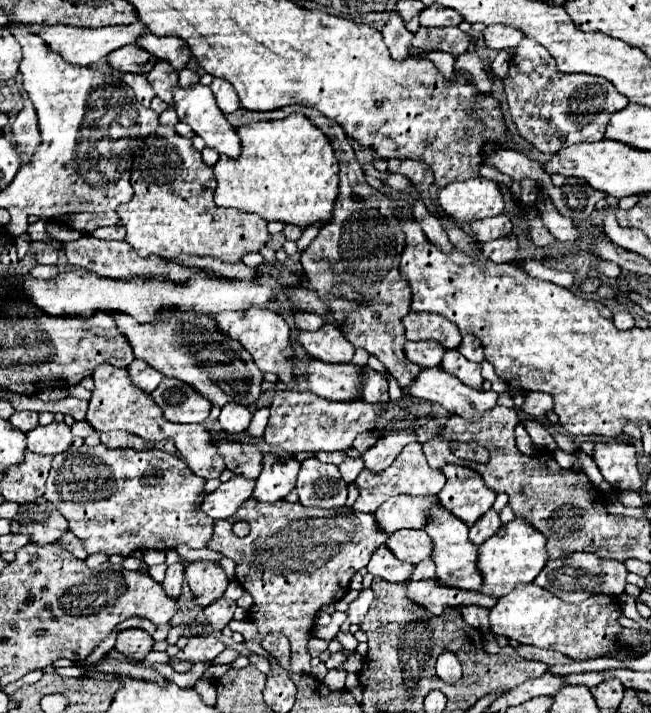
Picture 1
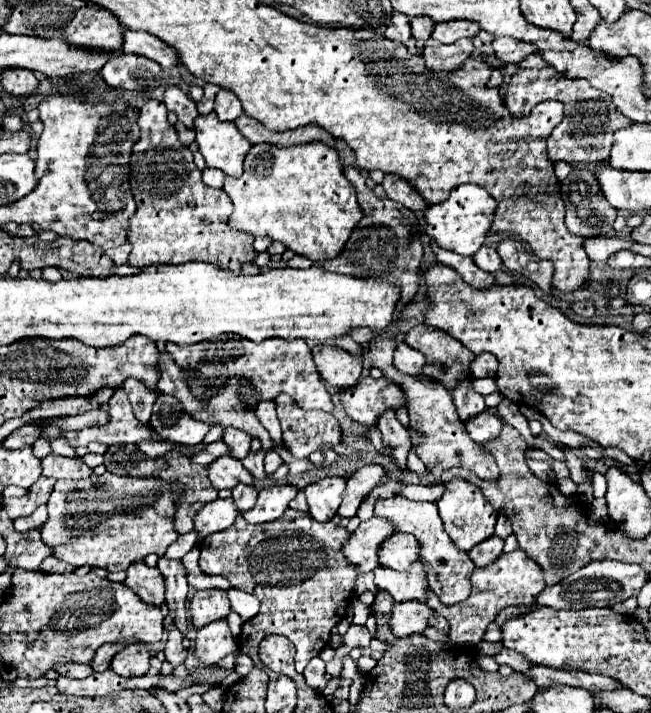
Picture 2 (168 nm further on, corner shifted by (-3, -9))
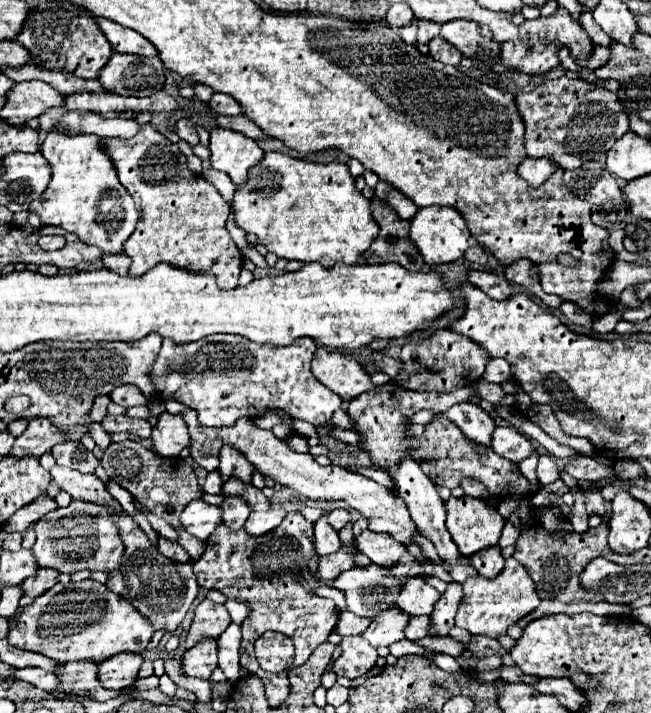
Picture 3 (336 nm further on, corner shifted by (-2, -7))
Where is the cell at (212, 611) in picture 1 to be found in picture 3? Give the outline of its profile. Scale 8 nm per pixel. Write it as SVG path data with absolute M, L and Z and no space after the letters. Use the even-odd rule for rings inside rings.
M203 639L199 641L195 647L187 649L183 659L181 659L181 667L187 675L191 677L199 677L199 679L209 679L213 669L217 667L217 639Z

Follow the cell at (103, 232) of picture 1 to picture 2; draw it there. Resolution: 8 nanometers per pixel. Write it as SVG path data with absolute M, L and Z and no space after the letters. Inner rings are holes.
M124 243L124 245L116 247L116 249L110 249L110 251L106 251L106 255L108 255L116 265L124 265L124 263L128 261L128 255L130 255L130 243Z

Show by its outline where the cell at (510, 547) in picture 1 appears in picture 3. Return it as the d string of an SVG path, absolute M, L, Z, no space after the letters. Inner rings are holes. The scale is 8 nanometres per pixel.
M511 557L505 561L505 567L497 577L485 579L481 575L475 575L465 581L463 599L455 617L455 625L471 631L473 635L499 637L507 631L509 625L513 625L517 619L525 617L537 607L539 607L539 595L531 575L517 559Z

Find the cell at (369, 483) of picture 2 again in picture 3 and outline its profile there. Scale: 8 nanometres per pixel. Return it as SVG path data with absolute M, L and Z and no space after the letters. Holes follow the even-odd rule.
M335 509L335 511L331 511L329 513L329 523L339 531L345 523L349 523L349 519L351 519L351 513L347 511L347 509Z

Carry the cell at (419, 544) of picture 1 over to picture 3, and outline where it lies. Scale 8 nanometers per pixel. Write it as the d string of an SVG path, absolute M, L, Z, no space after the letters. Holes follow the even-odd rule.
M369 529L359 535L357 547L363 555L367 555L375 565L381 565L381 567L395 565L407 553L407 547L399 543L393 535L375 533Z

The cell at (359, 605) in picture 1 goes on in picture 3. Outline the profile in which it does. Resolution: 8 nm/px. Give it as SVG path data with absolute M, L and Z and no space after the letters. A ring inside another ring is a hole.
M345 635L341 637L341 657L333 661L333 671L335 675L345 675L349 679L357 679L359 675L367 673L375 661L377 661L377 651L363 639L361 635Z

